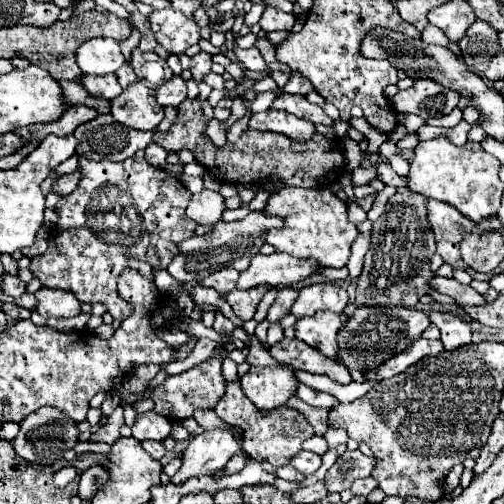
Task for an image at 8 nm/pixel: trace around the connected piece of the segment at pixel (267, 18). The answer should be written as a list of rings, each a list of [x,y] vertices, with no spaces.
[[[266,5],[264,13],[262,13],[262,19],[260,19],[260,27],[264,31],[290,31],[294,21],[296,21],[294,13],[284,13],[276,7]]]

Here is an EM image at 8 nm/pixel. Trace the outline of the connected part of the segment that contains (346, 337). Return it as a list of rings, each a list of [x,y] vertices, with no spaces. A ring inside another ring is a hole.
[[[362,307],[358,309],[338,331],[338,361],[350,371],[370,371],[378,369],[382,363],[404,351],[410,343],[422,337],[424,329],[430,325],[428,315],[418,309],[400,307]],[[402,329],[402,333],[398,331]]]

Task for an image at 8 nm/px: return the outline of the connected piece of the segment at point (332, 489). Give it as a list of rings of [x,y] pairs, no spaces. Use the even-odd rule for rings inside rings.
[[[344,451],[326,473],[324,483],[326,483],[328,493],[338,493],[338,491],[350,489],[350,485],[356,479],[370,477],[374,465],[376,465],[374,457],[366,457],[360,451]]]

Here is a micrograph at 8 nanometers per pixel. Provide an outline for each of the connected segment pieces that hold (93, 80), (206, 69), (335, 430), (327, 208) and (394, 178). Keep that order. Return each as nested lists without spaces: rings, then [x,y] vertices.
[[[84,75],[82,77],[82,85],[86,87],[86,91],[94,97],[106,97],[106,99],[114,99],[122,93],[122,87],[118,85],[116,75],[106,75],[106,77],[94,77],[94,75]]]
[[[200,51],[198,55],[194,55],[192,61],[190,61],[192,79],[194,79],[196,83],[202,83],[202,79],[210,73],[210,65],[212,65],[212,61],[210,61],[210,55],[208,55],[208,53]]]
[[[328,427],[324,437],[328,441],[328,447],[336,447],[336,445],[348,441],[348,433],[344,429],[340,429],[340,427]]]
[[[282,187],[280,193],[270,195],[266,211],[286,217],[286,225],[282,229],[270,229],[266,233],[266,243],[274,245],[276,251],[290,253],[298,259],[314,259],[324,267],[344,267],[350,257],[352,243],[360,235],[358,227],[348,219],[346,207],[346,201],[338,199],[324,187]]]
[[[380,161],[378,167],[376,167],[376,173],[378,173],[380,181],[384,181],[386,185],[396,185],[396,187],[406,185],[406,179],[404,179],[404,177],[398,177],[398,175],[392,171],[392,167],[388,161]]]

